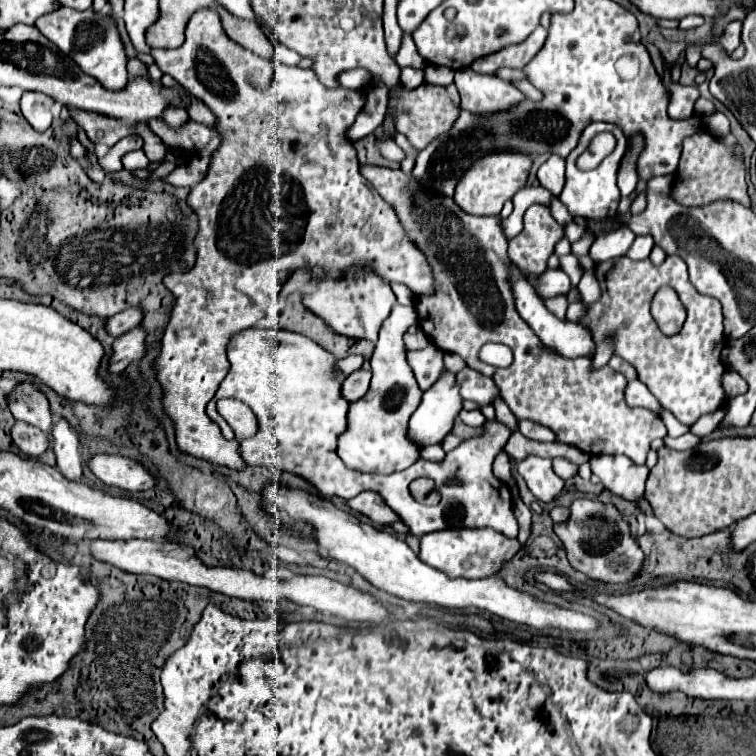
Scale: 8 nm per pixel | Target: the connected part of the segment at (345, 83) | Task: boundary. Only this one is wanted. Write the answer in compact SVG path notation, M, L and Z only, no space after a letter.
M364 68L344 71L337 77L337 81L342 87L351 89L361 88L371 80L371 74Z

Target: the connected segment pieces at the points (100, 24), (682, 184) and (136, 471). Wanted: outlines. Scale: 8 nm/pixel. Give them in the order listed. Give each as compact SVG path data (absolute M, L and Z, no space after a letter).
M59 8L55 14L47 14L39 18L37 28L59 48L63 54L67 54L87 76L95 78L105 90L123 90L127 86L127 56L119 38L119 32L115 28L115 22L111 16L101 16L97 12L89 10L71 10L71 8Z
M707 128L699 130L693 136L687 136L683 140L683 152L677 166L677 182L673 182L669 196L681 206L689 208L707 206L719 200L731 200L749 208L751 200L745 182L743 150L739 146L727 146L723 140L715 138Z
M93 454L87 460L87 468L107 486L121 490L147 490L155 486L155 478L135 460L111 454Z

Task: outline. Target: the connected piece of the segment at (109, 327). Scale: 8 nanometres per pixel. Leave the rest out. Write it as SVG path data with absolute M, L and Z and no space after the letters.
M131 308L131 310L119 312L119 314L111 316L111 318L107 318L105 330L109 332L111 338L119 338L121 334L133 330L139 324L139 318L141 318L141 310L139 308Z

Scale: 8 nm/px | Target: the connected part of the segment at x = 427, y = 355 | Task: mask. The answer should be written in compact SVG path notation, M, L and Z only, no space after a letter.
M429 344L425 350L417 350L417 352L407 352L407 362L411 364L413 372L415 372L415 378L419 388L423 392L429 390L435 380L439 380L443 374L445 374L445 364L443 361L443 352Z

